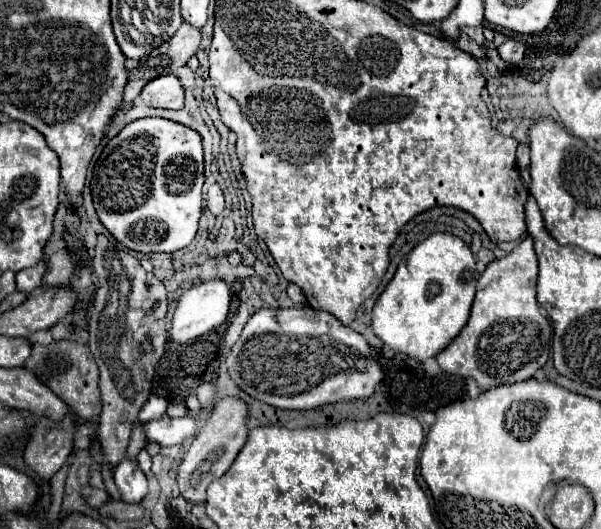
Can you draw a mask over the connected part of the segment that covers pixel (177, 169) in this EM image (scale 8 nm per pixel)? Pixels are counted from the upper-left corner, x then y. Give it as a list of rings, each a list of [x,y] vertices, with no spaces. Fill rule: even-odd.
[[[140,118],[104,146],[90,192],[104,228],[128,250],[148,254],[176,252],[194,240],[202,214],[202,186],[202,138],[172,120]]]

